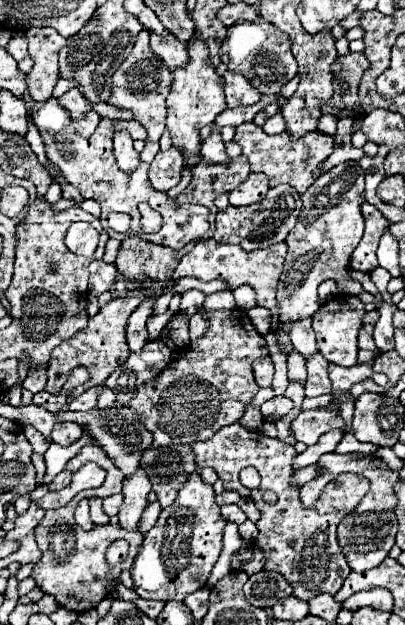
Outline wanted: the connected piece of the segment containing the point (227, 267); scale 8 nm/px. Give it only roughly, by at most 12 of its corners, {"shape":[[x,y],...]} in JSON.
{"shape":[[200,240],[176,266],[174,280],[222,278],[250,284],[258,306],[278,324],[274,290],[286,242],[246,252]]}

